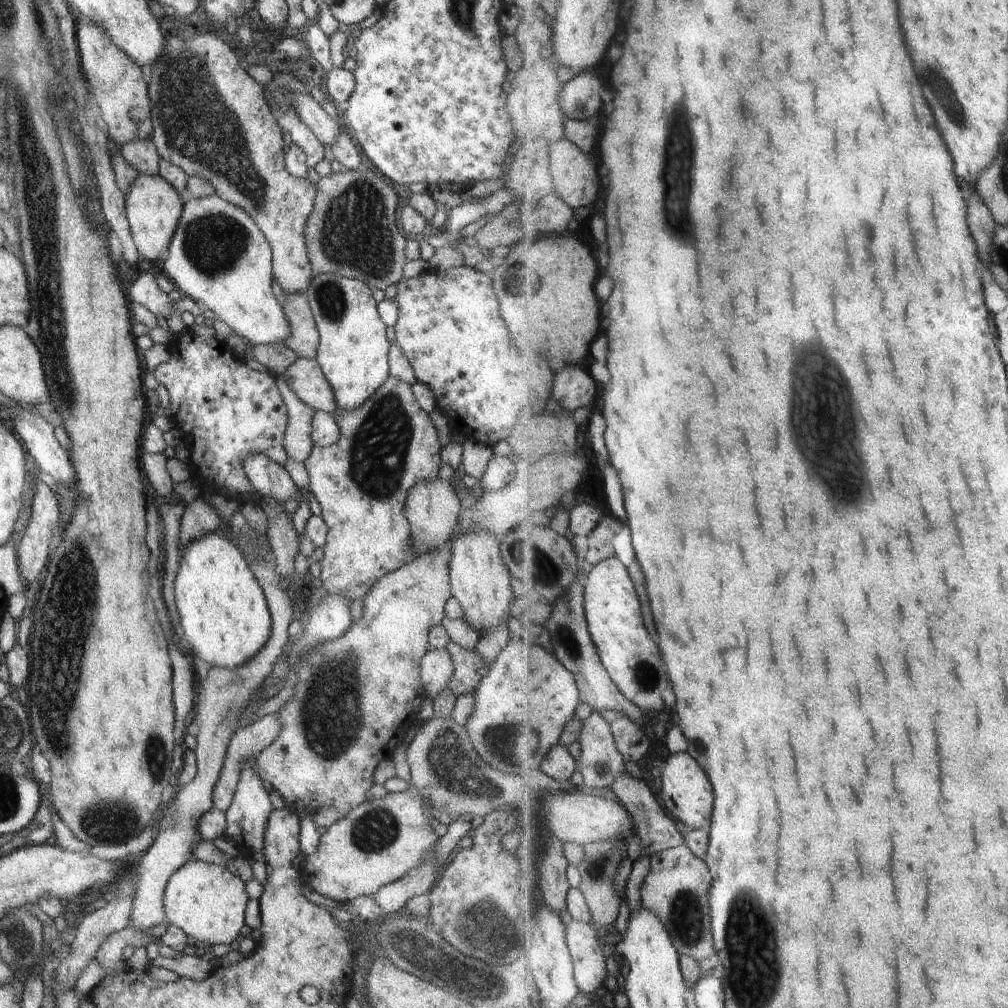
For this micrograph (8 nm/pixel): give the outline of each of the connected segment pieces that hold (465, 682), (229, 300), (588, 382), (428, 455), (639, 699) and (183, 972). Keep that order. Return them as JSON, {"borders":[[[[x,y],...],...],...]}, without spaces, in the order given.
{"borders":[[[[450,638],[444,649],[453,658],[455,668],[447,687],[457,697],[472,693],[481,681],[481,678],[488,672],[488,666],[485,665],[478,651],[464,649]]],[[[216,194],[186,201],[167,248],[164,272],[184,296],[212,310],[216,319],[225,322],[235,333],[248,338],[254,345],[283,344],[289,335],[289,326],[281,302],[272,294],[272,249],[264,233],[244,209]]],[[[568,366],[556,378],[554,398],[558,398],[558,402],[566,408],[566,412],[570,410],[568,413],[592,406],[596,396],[598,396],[598,382],[578,366]]],[[[389,376],[386,382],[355,411],[342,411],[341,409],[336,409],[334,419],[341,432],[336,444],[330,445],[329,447],[314,445],[310,456],[303,463],[309,476],[308,490],[311,492],[309,496],[314,497],[322,507],[321,517],[324,519],[327,526],[326,540],[322,547],[324,556],[321,560],[321,573],[319,576],[323,582],[322,588],[324,588],[328,595],[342,595],[346,596],[346,598],[350,598],[350,600],[354,600],[359,597],[363,598],[364,594],[374,586],[374,583],[381,576],[399,569],[416,556],[416,552],[412,550],[412,546],[410,545],[411,532],[404,514],[405,502],[411,488],[416,486],[416,484],[421,481],[436,480],[439,478],[438,469],[441,463],[439,452],[442,446],[438,442],[436,428],[432,424],[428,413],[420,407],[412,393],[411,386],[393,376]]],[[[616,556],[597,564],[596,568],[586,571],[584,577],[585,607],[589,629],[604,666],[612,675],[613,681],[622,689],[622,692],[640,708],[643,708],[647,715],[662,715],[668,706],[664,702],[664,692],[666,692],[668,682],[670,682],[668,664],[666,664],[666,660],[660,660],[662,650],[658,648],[658,644],[654,644],[654,640],[652,640],[652,636],[644,624],[640,596],[638,596],[638,590],[634,586],[634,580],[632,580],[628,568]]],[[[185,954],[175,959],[167,959],[158,955],[151,962],[151,965],[171,970],[178,974],[179,977],[186,977],[194,982],[206,980],[215,969],[213,962],[203,960],[202,957],[193,957]]]]}

